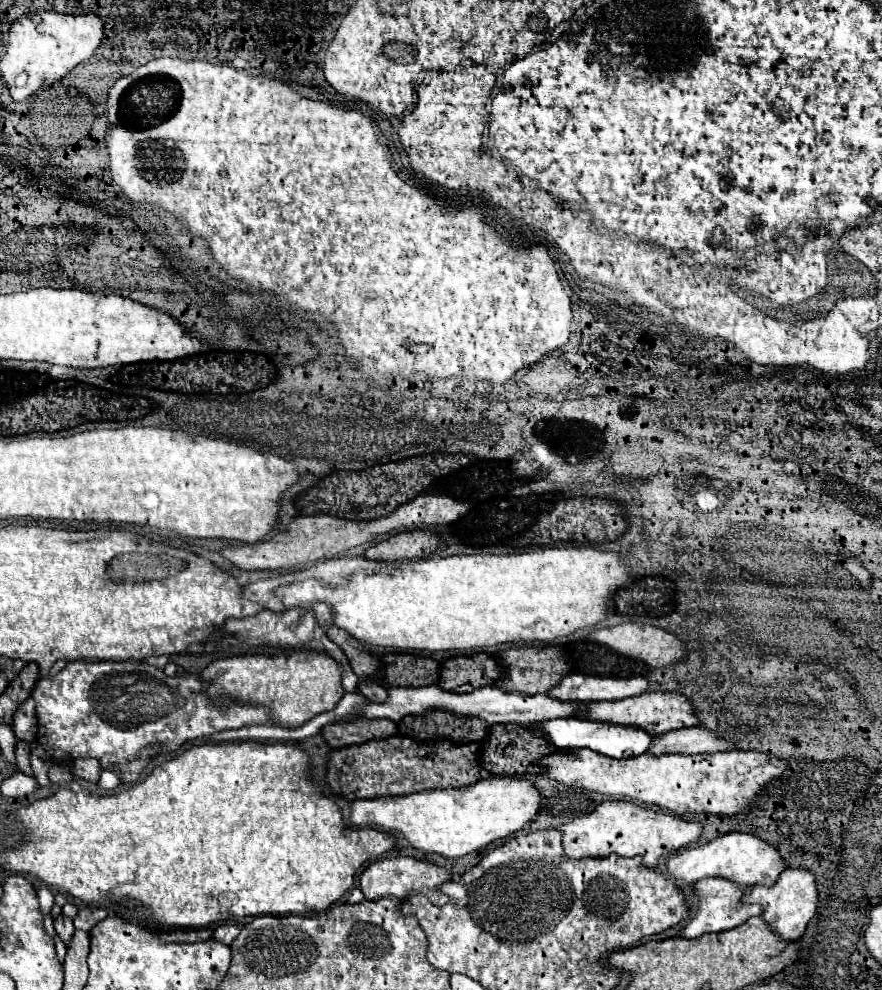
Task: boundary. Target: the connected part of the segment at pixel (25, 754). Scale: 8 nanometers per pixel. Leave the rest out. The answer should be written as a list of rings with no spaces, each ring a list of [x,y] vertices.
[[[19,741],[15,748],[15,759],[19,770],[27,775],[33,775],[33,771],[30,766],[30,743],[25,741]]]

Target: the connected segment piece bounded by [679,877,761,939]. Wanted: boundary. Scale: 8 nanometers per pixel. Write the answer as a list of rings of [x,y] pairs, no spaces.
[[[701,879],[693,885],[695,895],[699,897],[699,905],[697,911],[691,915],[691,919],[687,921],[687,925],[683,927],[683,931],[679,933],[679,937],[683,939],[695,939],[701,937],[705,933],[721,933],[727,929],[733,929],[741,923],[745,923],[747,919],[761,915],[761,907],[759,905],[743,905],[741,903],[741,895],[745,893],[745,887],[737,887],[735,883],[729,883],[725,879]]]

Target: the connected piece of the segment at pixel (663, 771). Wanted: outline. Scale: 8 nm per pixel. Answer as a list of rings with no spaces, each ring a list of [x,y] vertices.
[[[581,749],[543,757],[543,777],[565,787],[601,793],[611,799],[657,805],[671,813],[743,813],[755,805],[763,783],[779,777],[787,763],[757,751],[723,751],[713,755],[637,755],[633,759],[611,759],[601,753]]]

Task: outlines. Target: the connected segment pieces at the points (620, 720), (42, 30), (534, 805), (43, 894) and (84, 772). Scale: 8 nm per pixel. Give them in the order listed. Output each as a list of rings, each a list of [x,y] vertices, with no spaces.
[[[641,693],[635,697],[621,699],[621,701],[583,703],[577,709],[577,717],[587,719],[587,721],[597,721],[597,723],[617,723],[623,727],[645,727],[649,735],[659,735],[665,731],[697,725],[697,717],[693,713],[691,703],[679,693]]]
[[[39,13],[39,15],[23,15],[17,19],[9,29],[9,43],[5,49],[5,55],[1,57],[1,69],[7,77],[7,85],[19,85],[23,81],[27,83],[41,83],[31,87],[51,87],[57,79],[63,79],[73,67],[93,57],[95,49],[99,47],[103,39],[103,23],[97,15],[61,15],[61,13]]]
[[[489,777],[481,779],[469,787],[461,789],[431,789],[421,793],[411,793],[403,797],[375,797],[375,799],[359,799],[351,803],[349,821],[353,827],[373,827],[385,833],[401,833],[415,849],[423,853],[437,853],[443,857],[461,857],[471,851],[483,849],[497,839],[505,839],[507,835],[519,831],[525,823],[533,821],[541,805],[541,797],[531,781],[519,777]]]
[[[41,887],[37,895],[39,895],[39,907],[41,907],[41,915],[45,917],[45,915],[51,911],[51,907],[55,905],[55,897],[53,897],[51,889],[47,889],[47,887]]]
[[[93,757],[91,759],[77,759],[73,763],[73,773],[81,779],[97,783],[99,775],[101,775],[101,763],[99,763],[99,759],[93,759]]]

